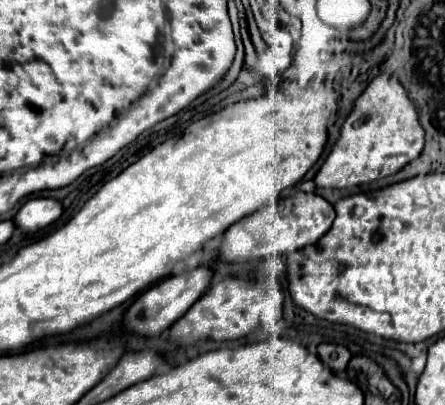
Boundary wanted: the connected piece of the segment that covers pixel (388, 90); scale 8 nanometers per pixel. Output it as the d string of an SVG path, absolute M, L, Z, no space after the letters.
M380 75L354 101L352 111L340 129L338 141L334 143L320 171L314 175L314 183L316 187L336 189L366 185L402 171L420 155L422 147L424 131L418 123L418 113L412 107L412 101L406 97L404 87L394 77Z

